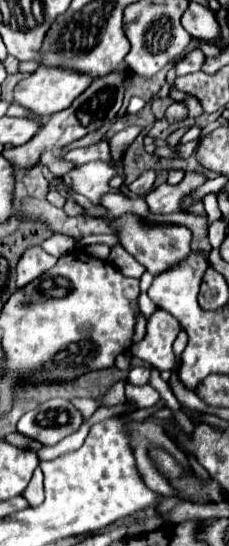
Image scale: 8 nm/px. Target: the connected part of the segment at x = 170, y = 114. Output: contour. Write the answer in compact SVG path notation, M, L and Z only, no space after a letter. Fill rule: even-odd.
M173 103L169 105L167 113L165 113L167 121L169 123L177 123L177 121L183 121L187 117L187 105L185 103Z

